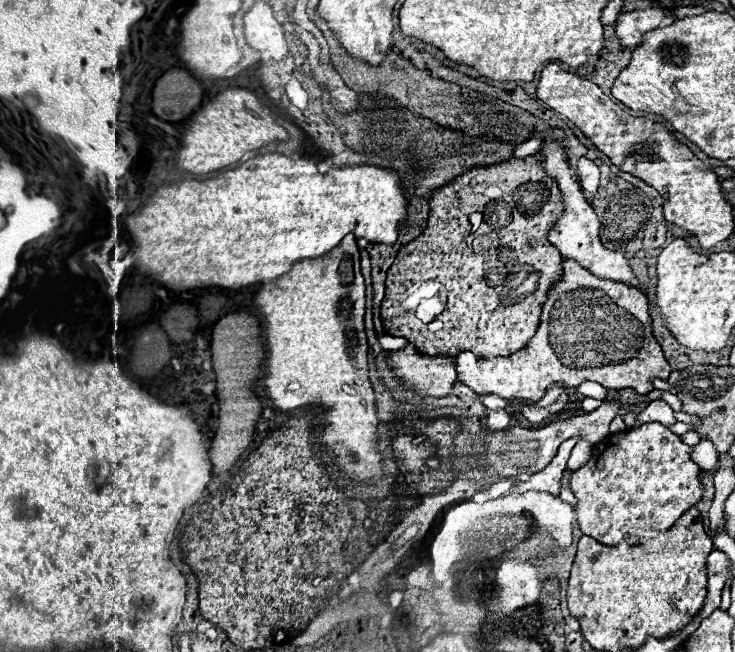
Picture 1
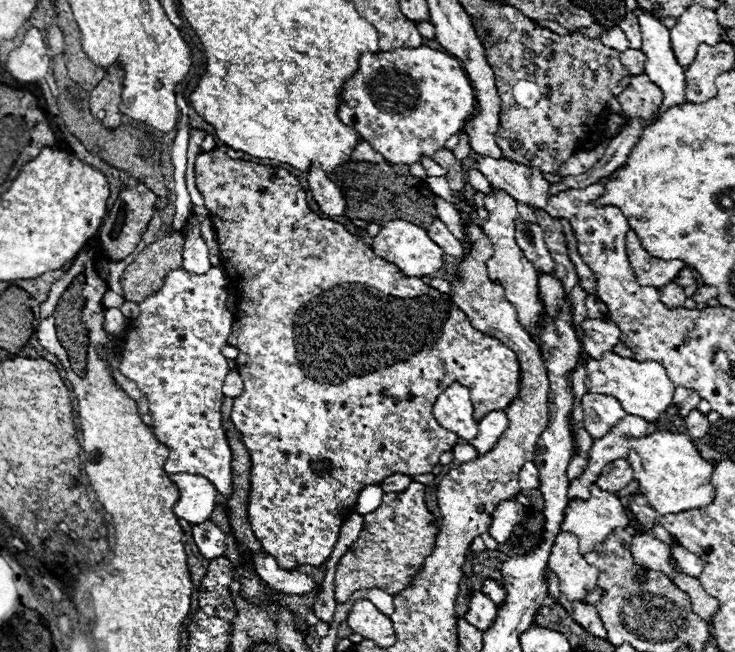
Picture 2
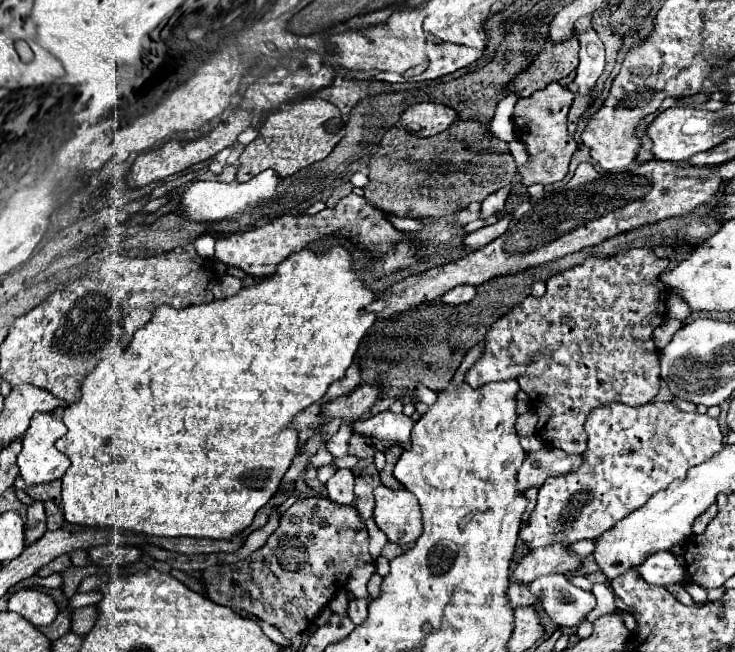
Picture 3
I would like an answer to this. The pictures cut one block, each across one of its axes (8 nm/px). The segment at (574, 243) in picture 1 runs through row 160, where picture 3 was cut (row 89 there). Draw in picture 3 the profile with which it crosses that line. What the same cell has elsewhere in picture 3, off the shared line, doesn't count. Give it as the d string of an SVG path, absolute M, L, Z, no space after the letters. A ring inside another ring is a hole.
M552 82L550 86L546 86L544 90L536 92L532 98L520 98L514 106L514 128L516 128L516 138L520 142L524 142L526 152L530 156L530 160L518 168L518 174L522 176L522 184L524 186L532 186L532 184L552 184L562 180L568 174L568 164L570 158L576 150L576 140L568 134L568 110L570 104L574 100L574 94L564 88L558 82Z

